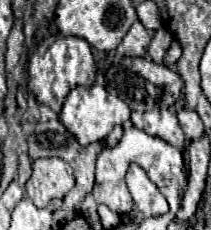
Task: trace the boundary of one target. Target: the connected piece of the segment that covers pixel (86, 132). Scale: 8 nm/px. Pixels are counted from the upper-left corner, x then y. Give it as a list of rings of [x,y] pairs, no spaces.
[[[76,86],[70,90],[70,94],[64,100],[64,106],[60,110],[60,122],[66,126],[66,130],[78,140],[78,144],[88,146],[92,142],[104,140],[116,124],[122,124],[130,118],[130,108],[124,100],[118,96],[108,94],[102,86]]]

